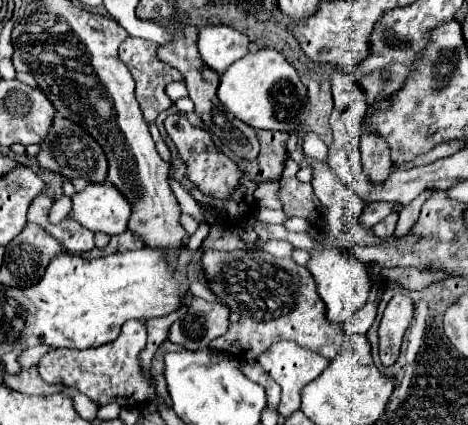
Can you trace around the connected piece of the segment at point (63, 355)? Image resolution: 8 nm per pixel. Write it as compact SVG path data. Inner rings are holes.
M129 320L123 324L123 330L117 340L87 348L87 350L69 350L69 348L57 348L49 350L37 364L37 370L41 378L47 384L65 384L71 388L77 388L81 394L89 396L97 406L117 402L123 406L139 406L143 402L151 402L155 398L153 386L145 378L139 366L139 352L145 348L147 332L143 320Z

